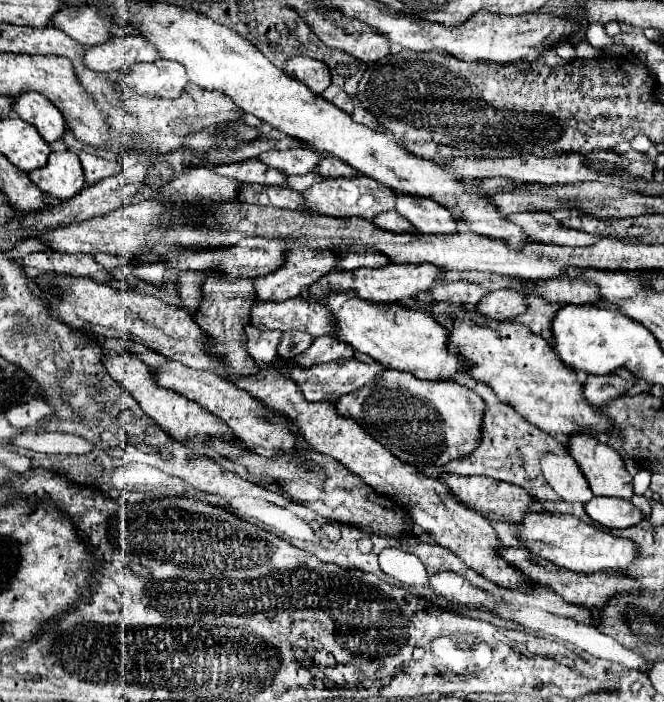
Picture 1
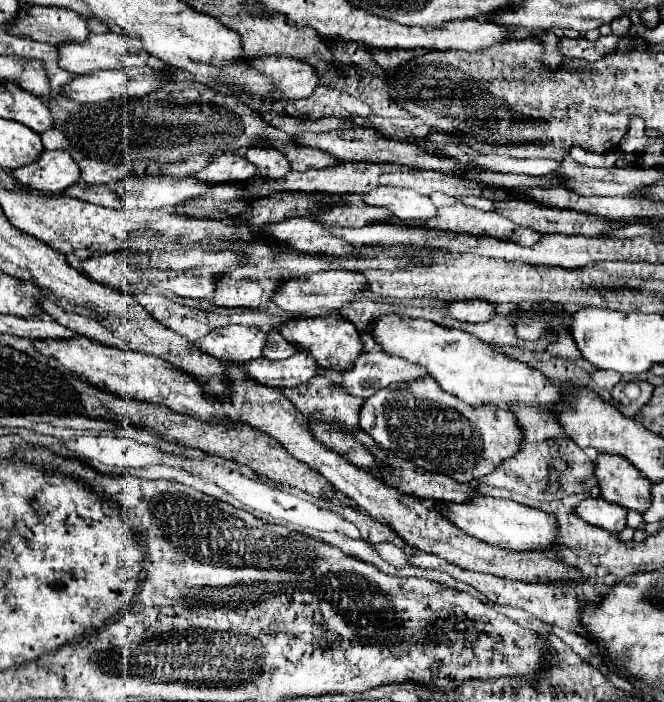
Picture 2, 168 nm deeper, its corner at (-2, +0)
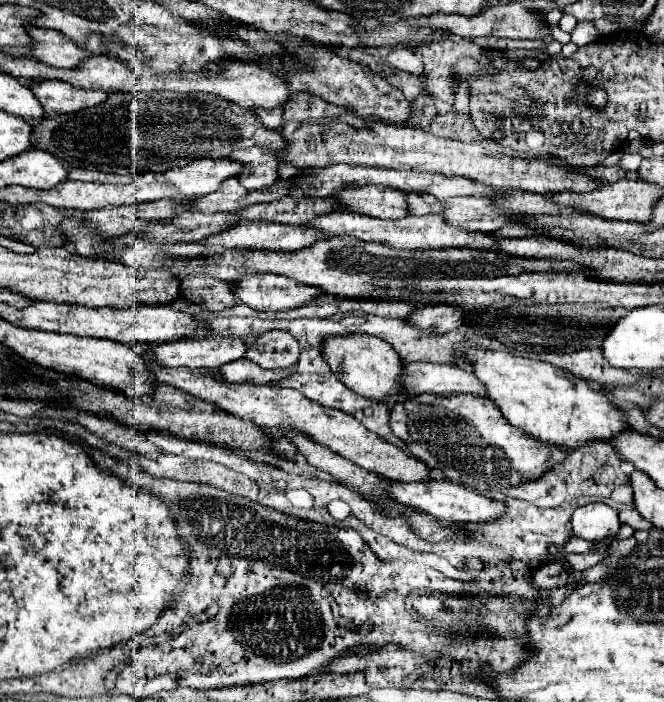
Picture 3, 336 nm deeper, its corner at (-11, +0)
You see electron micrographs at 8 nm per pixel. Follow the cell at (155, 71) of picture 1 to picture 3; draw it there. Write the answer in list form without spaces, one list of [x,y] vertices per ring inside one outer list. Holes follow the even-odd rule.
[[[42,81],[32,87],[32,93],[40,99],[44,111],[58,111],[58,113],[74,113],[80,109],[94,107],[108,99],[110,91],[104,89],[82,89],[72,87],[64,81]]]

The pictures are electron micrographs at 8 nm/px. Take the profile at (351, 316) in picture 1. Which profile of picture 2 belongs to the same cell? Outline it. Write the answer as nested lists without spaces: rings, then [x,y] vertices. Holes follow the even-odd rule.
[[[391,315],[373,323],[371,335],[389,355],[427,367],[429,377],[433,377],[447,393],[459,397],[471,407],[491,405],[495,409],[509,409],[511,405],[521,405],[549,409],[551,405],[561,403],[561,389],[539,369],[507,357],[467,331],[447,329],[423,319],[401,319]]]

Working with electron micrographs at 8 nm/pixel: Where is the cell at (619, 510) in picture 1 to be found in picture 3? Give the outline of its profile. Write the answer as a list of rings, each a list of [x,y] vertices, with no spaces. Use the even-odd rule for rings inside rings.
[[[586,503],[578,507],[572,515],[572,531],[574,535],[594,541],[612,537],[620,531],[622,523],[618,519],[618,511],[606,503]]]

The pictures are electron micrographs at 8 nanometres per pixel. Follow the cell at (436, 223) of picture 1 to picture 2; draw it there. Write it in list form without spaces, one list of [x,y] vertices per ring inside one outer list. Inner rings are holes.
[[[377,187],[363,195],[363,201],[373,207],[387,209],[393,217],[409,221],[409,219],[427,219],[437,213],[435,205],[429,197],[419,195],[413,189],[397,189],[397,187]]]

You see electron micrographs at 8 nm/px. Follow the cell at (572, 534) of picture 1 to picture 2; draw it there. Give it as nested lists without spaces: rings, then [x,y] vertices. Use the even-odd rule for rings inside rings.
[[[477,495],[463,503],[447,503],[447,501],[433,501],[437,513],[441,513],[445,519],[449,519],[455,527],[465,531],[471,537],[483,539],[487,543],[499,543],[499,547],[511,547],[511,551],[537,551],[537,549],[549,549],[551,543],[555,543],[555,519],[551,519],[551,513],[521,505],[511,499],[495,499]]]

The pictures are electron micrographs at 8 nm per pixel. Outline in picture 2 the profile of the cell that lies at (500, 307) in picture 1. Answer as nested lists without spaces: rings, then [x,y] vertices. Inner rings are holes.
[[[455,301],[447,303],[447,317],[459,323],[477,323],[477,321],[487,321],[495,315],[495,307],[487,301]]]

